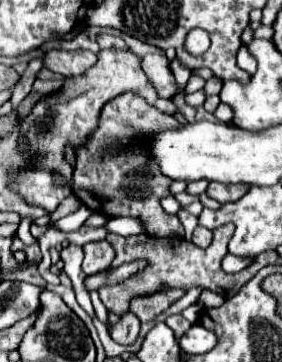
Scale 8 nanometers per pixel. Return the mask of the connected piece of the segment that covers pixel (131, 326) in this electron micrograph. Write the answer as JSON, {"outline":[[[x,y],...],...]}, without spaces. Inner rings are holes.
{"outline":[[[128,311],[128,313],[124,313],[120,317],[118,323],[114,323],[110,327],[110,337],[120,345],[130,345],[130,343],[136,341],[138,331],[140,331],[140,321],[138,321],[138,317],[134,313]]]}

